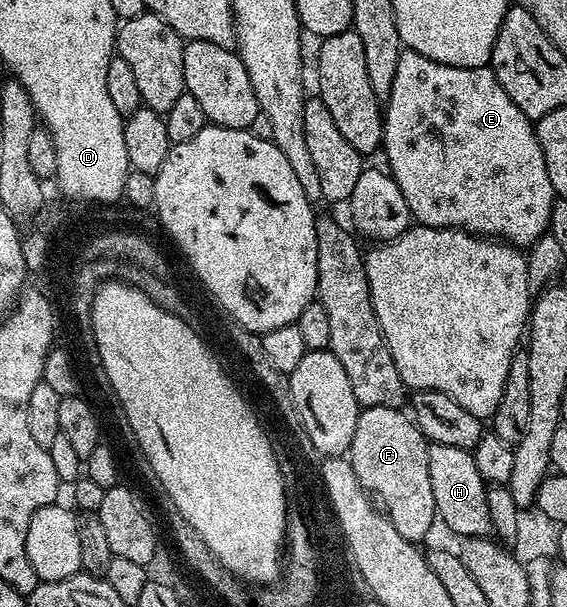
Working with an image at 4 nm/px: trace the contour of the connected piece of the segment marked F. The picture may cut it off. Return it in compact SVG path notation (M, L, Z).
M362 407L359 418L355 422L355 438L351 438L351 446L347 453L349 464L355 470L362 488L369 493L370 497L375 498L376 503L395 526L395 530L399 530L403 538L414 542L421 542L437 520L435 494L431 494L429 445L430 441L426 440L424 434L417 428L412 415L406 414L400 407Z

